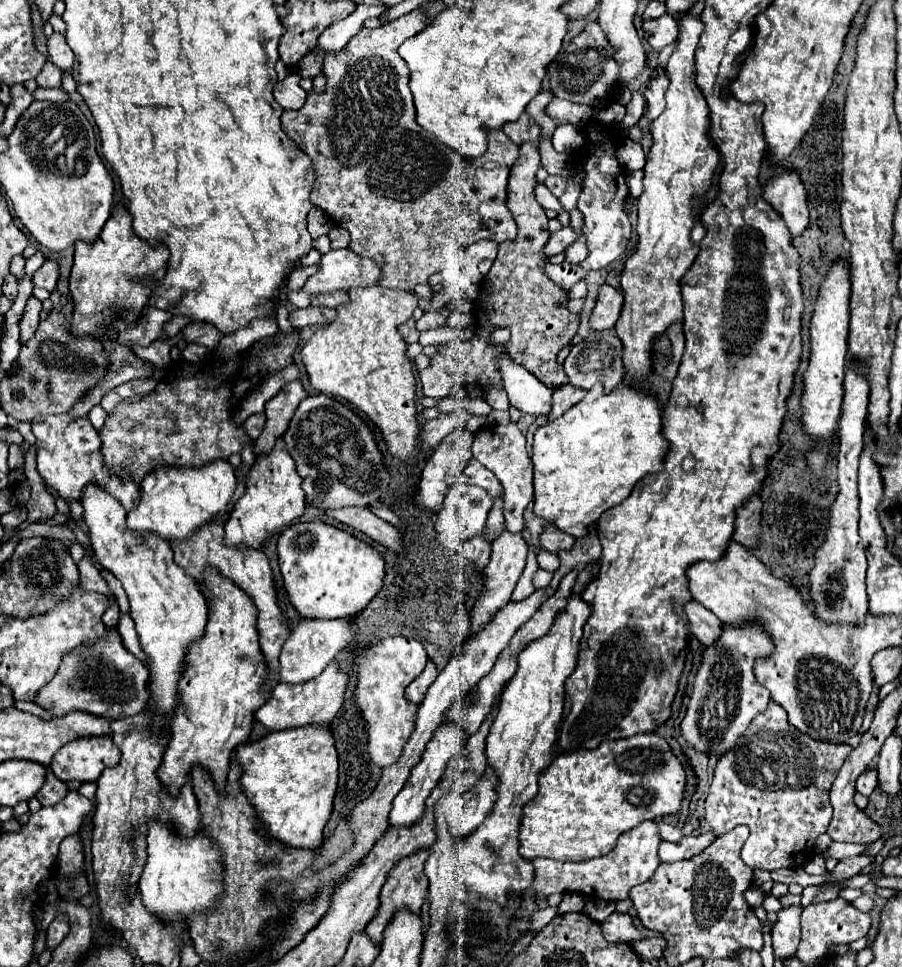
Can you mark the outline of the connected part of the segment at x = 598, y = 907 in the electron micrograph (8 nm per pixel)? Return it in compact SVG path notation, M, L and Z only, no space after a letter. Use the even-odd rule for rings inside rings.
M586 902L586 908L584 908L584 912L588 914L588 916L592 916L594 920L598 920L598 922L602 922L610 912L614 912L614 904L612 902Z

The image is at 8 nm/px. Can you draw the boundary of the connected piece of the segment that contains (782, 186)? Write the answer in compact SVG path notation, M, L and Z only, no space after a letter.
M786 172L772 178L766 184L762 196L784 218L784 224L792 238L804 232L804 228L808 226L806 190L796 172Z

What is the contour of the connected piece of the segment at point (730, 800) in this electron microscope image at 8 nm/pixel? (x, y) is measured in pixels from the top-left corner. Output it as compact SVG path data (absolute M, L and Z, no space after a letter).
M770 702L768 710L752 720L746 734L742 734L742 740L738 740L736 746L728 750L716 766L714 782L706 798L706 822L710 824L710 830L716 836L722 836L740 824L750 826L750 836L740 854L744 864L752 870L760 868L772 872L780 868L804 866L804 862L814 854L816 838L824 834L826 826L830 824L834 812L830 806L830 786L834 784L838 770L852 750L854 748L848 744L822 744L798 732L788 722L784 708L776 702Z

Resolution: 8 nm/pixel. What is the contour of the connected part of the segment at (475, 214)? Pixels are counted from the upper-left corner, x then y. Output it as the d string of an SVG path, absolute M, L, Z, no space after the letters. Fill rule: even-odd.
M412 10L410 14L404 14L400 16L398 20L386 24L386 26L380 26L376 30L368 30L368 28L362 28L340 52L334 52L334 54L326 54L324 58L324 74L328 78L326 82L326 88L324 92L308 92L308 100L306 104L300 108L300 110L284 110L282 114L282 126L284 130L288 132L288 136L304 150L308 152L310 160L312 160L312 166L318 174L318 180L316 180L316 186L310 194L310 200L314 206L322 208L328 216L332 216L332 220L336 222L336 226L340 228L346 228L350 232L350 250L358 256L364 256L364 258L370 258L378 264L382 276L380 276L380 286L384 288L400 288L400 290L414 290L416 284L426 284L428 282L428 276L432 276L438 268L438 258L436 258L436 248L442 246L444 240L452 240L456 238L462 246L470 246L474 244L476 240L496 240L496 242L506 242L506 240L514 240L516 234L518 234L518 226L506 206L506 186L508 186L508 176L510 176L510 166L514 164L514 160L518 158L518 146L514 142L510 142L510 138L506 138L506 134L502 130L498 132L492 132L488 136L488 150L484 156L480 156L478 160L468 160L464 162L464 158L456 152L456 150L450 150L446 148L442 142L438 142L432 134L426 134L414 120L414 104L412 104L412 94L410 94L410 88L408 88L408 66L404 60L400 60L400 54L396 52L396 48L406 40L406 38L412 38L414 34L418 34L424 26L428 24L426 20L426 12L424 10Z

